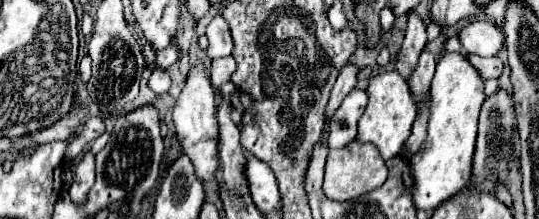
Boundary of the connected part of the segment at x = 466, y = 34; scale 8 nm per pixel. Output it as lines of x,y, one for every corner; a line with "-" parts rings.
475,21
457,33
463,53
493,57
503,47
503,33
491,21

